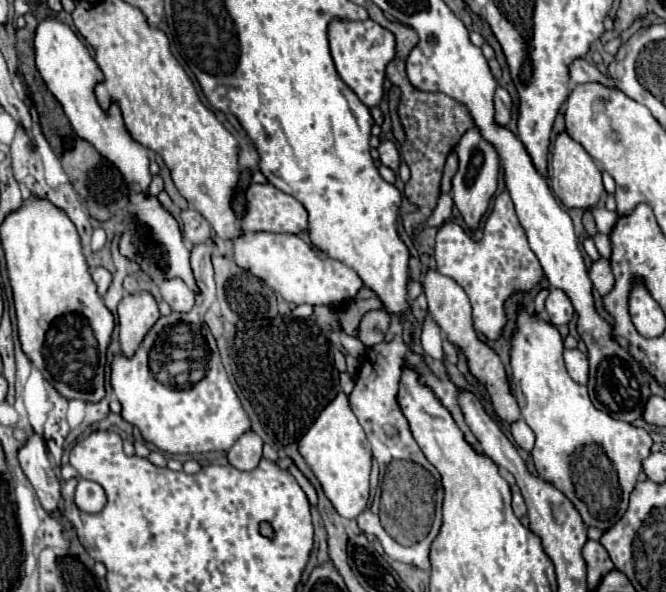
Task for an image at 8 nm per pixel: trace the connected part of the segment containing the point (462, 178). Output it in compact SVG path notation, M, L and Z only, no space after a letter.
M472 127L462 135L460 143L456 145L456 153L460 157L460 169L452 179L452 197L454 197L454 203L456 203L458 211L460 211L460 215L466 221L466 227L472 231L472 229L478 227L480 217L488 209L488 203L490 203L490 199L492 199L492 195L496 191L498 171L500 171L500 157L496 153L494 145L488 143L480 135L478 127Z

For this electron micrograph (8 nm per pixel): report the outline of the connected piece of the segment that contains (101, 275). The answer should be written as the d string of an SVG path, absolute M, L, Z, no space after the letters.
M98 267L98 269L92 271L92 279L94 279L94 283L98 285L98 293L100 293L100 295L106 295L106 291L108 291L108 287L110 287L110 283L112 283L110 271L104 269L104 267Z

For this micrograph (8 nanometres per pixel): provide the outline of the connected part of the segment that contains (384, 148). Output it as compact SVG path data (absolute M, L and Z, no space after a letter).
M384 141L380 147L378 147L378 153L380 153L380 161L382 165L390 167L392 171L398 171L398 165L400 165L400 153L396 149L396 145L392 141Z

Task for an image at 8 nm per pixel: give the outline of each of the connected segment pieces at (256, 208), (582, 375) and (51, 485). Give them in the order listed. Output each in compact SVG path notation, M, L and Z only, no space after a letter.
M250 185L246 191L248 209L242 219L244 231L300 233L308 227L308 211L300 201L274 185Z
M566 349L564 351L564 361L566 361L570 377L576 383L586 385L586 381L588 381L588 357L580 349Z
M32 435L26 441L26 445L18 451L18 459L20 459L20 467L22 467L24 475L36 489L38 499L40 499L42 507L46 509L46 513L52 517L58 517L60 499L62 499L62 495L60 495L62 481L58 479L52 465L48 463L46 451L44 451L44 441L38 435Z

